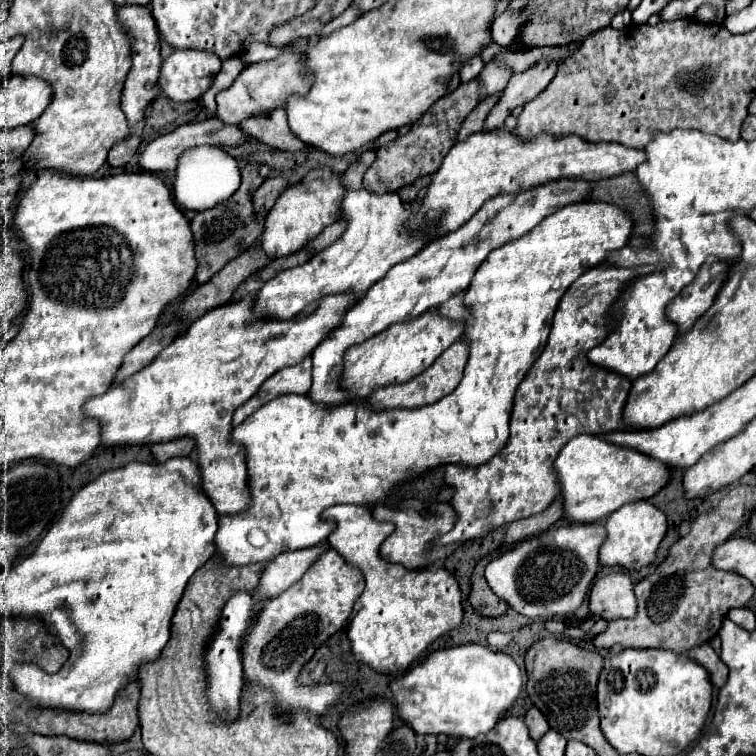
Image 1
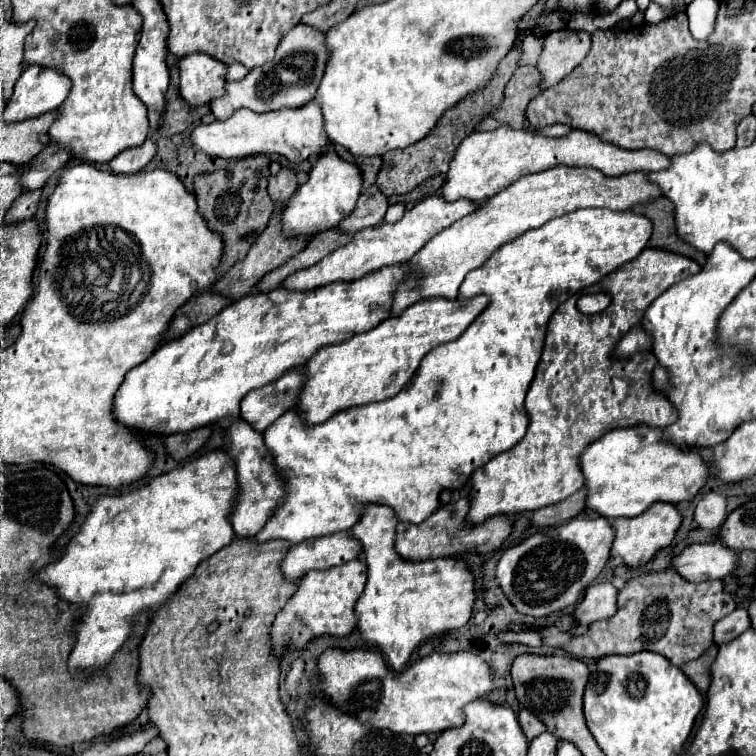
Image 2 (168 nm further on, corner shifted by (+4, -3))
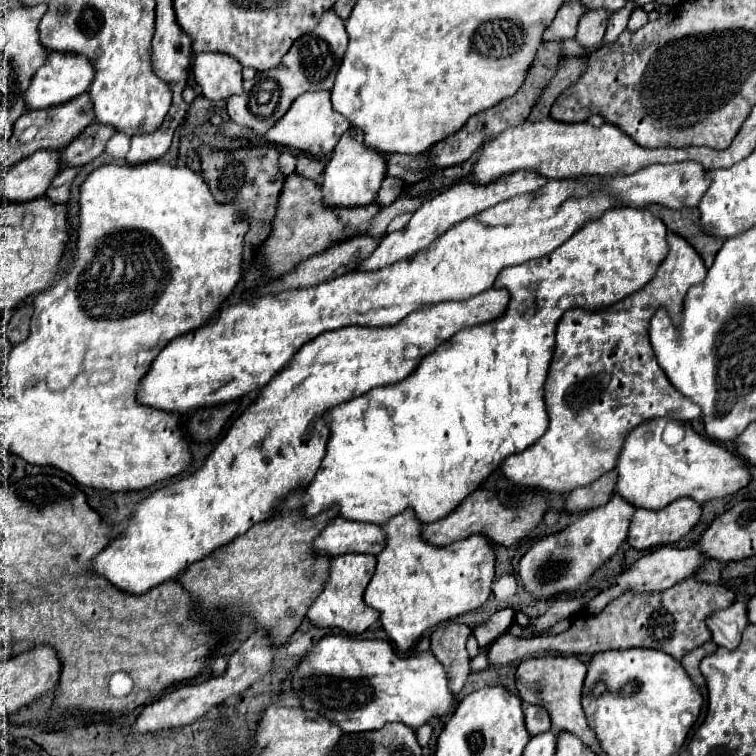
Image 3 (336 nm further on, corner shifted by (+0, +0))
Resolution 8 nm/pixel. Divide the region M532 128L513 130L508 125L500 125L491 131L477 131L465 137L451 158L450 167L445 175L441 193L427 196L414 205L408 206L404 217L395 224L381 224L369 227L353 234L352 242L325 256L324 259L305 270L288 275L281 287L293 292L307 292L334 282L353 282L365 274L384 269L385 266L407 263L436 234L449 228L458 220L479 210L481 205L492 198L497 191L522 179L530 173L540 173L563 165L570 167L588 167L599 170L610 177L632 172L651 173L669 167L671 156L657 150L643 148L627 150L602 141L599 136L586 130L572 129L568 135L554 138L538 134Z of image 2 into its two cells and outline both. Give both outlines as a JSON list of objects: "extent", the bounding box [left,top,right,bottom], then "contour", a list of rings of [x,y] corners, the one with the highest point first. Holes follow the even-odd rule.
[{"extent":[441,124,671,205],"contour":[[[504,124],[491,131],[478,130],[469,134],[460,146],[457,146],[456,153],[451,158],[444,186],[441,186],[441,197],[450,202],[466,198],[477,202],[477,205],[483,205],[485,200],[492,198],[497,191],[517,182],[517,179],[522,179],[524,175],[545,172],[559,165],[595,168],[606,176],[616,177],[632,172],[662,171],[669,167],[671,159],[671,156],[650,148],[619,148],[586,130],[572,129],[568,135],[559,138],[538,134],[534,130],[513,130]]]},{"extent":[281,194,481,292],"contour":[[[440,194],[427,196],[419,202],[415,202],[414,205],[408,206],[404,217],[399,222],[385,223],[379,227],[364,228],[355,232],[352,242],[341,246],[338,250],[333,250],[314,266],[288,275],[281,287],[293,290],[293,292],[307,292],[307,290],[315,290],[334,282],[353,282],[353,280],[363,278],[365,274],[384,269],[385,266],[406,264],[436,234],[449,228],[468,214],[479,210],[480,207],[481,205],[477,205],[477,202],[469,201],[466,198],[450,202]]]}]

